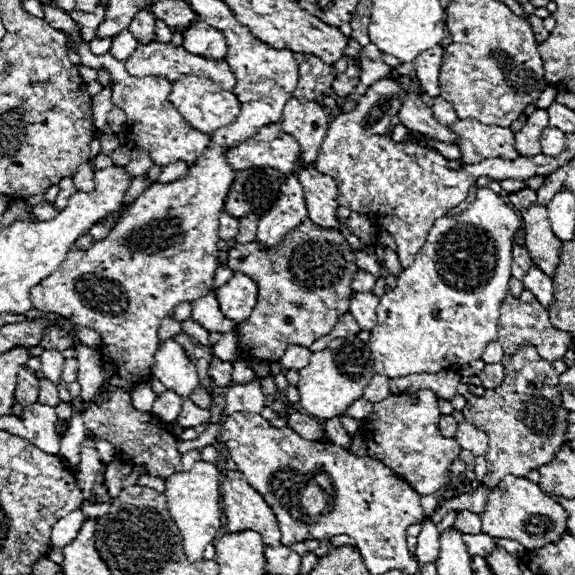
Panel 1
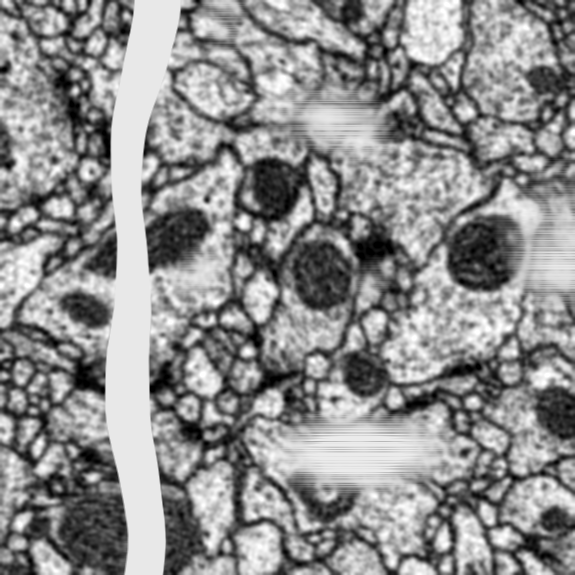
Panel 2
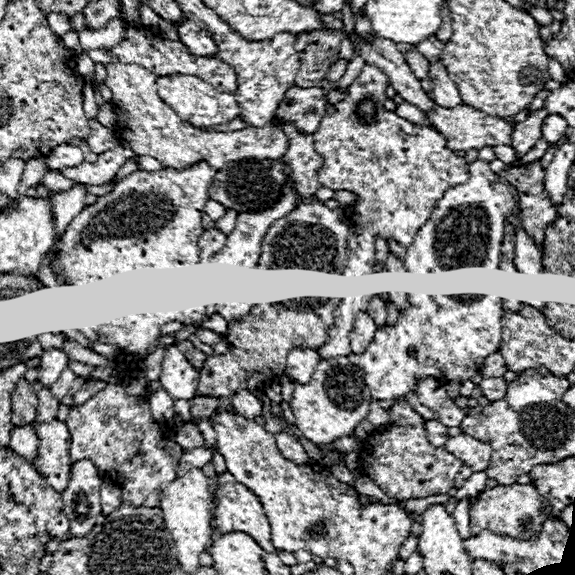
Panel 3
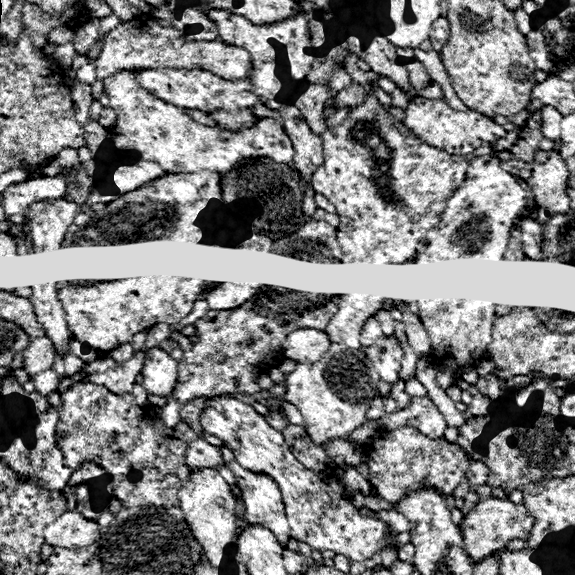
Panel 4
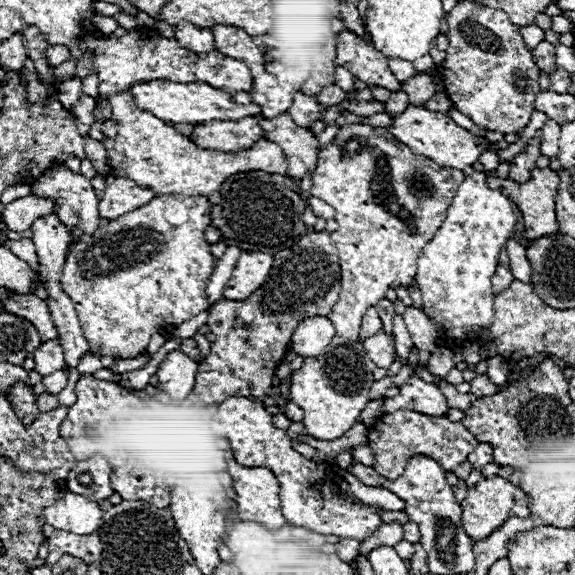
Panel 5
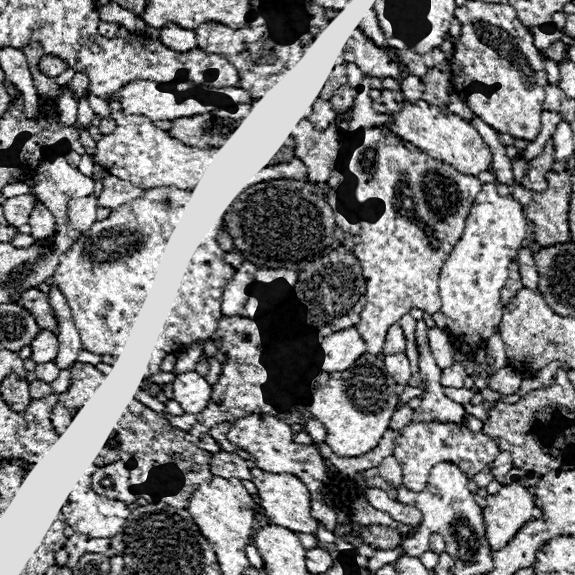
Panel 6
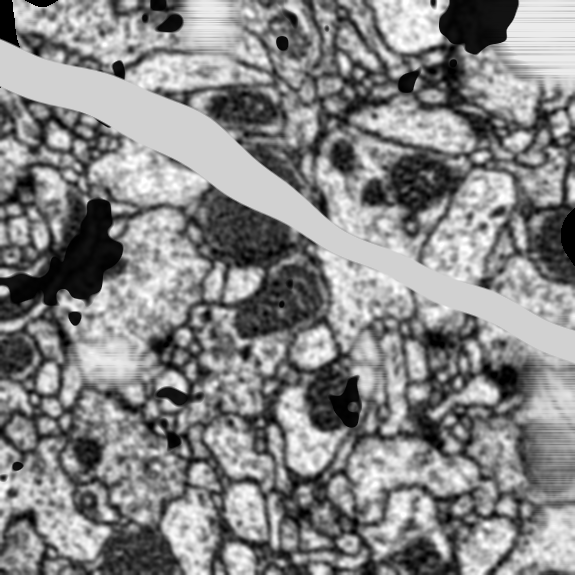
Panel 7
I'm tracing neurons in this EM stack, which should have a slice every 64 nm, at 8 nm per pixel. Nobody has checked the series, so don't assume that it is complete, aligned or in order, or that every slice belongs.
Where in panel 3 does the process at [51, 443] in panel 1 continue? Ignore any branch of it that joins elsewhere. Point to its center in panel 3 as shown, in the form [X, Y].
[23, 443]

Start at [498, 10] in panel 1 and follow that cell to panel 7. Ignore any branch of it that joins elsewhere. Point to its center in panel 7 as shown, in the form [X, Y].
[495, 67]

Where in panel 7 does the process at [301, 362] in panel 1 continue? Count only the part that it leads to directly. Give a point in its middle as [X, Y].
[313, 349]

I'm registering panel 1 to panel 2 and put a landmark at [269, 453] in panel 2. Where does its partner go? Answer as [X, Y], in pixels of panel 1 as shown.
[250, 453]

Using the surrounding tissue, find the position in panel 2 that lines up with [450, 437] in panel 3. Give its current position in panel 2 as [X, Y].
[470, 422]

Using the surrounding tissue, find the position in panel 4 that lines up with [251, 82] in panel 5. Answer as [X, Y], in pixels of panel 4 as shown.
[255, 69]

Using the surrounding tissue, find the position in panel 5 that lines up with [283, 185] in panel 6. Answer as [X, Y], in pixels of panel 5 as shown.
[259, 177]

